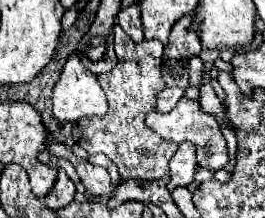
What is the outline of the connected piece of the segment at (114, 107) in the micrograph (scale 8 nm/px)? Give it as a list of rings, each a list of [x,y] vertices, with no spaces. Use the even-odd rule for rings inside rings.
[[[113,27],[113,37],[115,37],[115,53],[117,53],[117,67],[111,73],[99,75],[99,83],[109,99],[109,113],[105,117],[85,117],[73,123],[73,139],[79,147],[83,147],[89,155],[93,153],[105,153],[119,169],[121,179],[143,179],[143,181],[153,181],[169,175],[169,159],[175,155],[177,145],[171,141],[161,139],[155,135],[147,125],[145,125],[145,115],[149,111],[155,111],[155,101],[159,91],[165,89],[165,81],[161,75],[161,55],[163,55],[163,43],[161,41],[141,41],[133,43],[131,37],[119,27]]]

